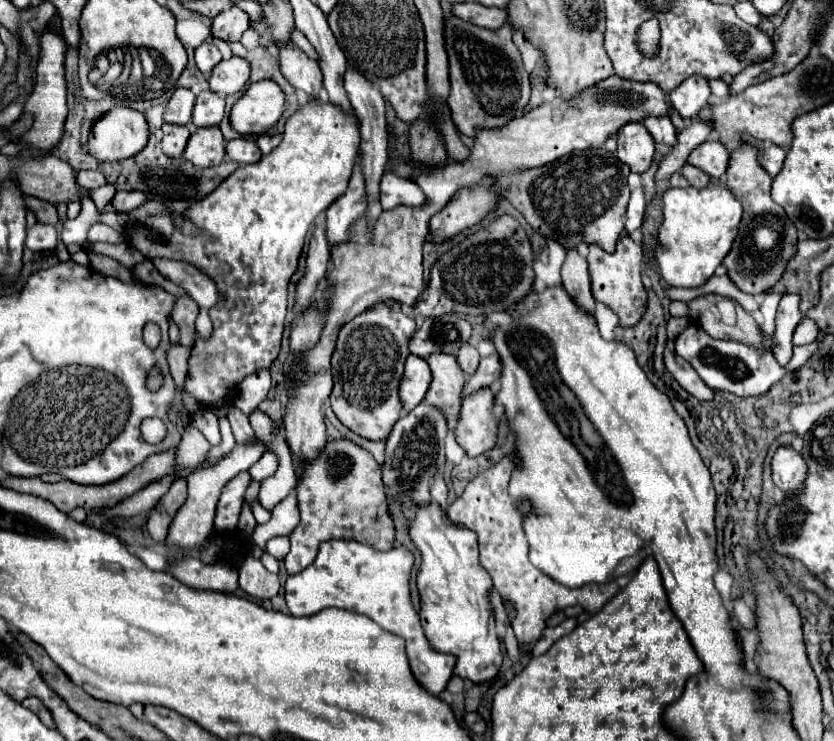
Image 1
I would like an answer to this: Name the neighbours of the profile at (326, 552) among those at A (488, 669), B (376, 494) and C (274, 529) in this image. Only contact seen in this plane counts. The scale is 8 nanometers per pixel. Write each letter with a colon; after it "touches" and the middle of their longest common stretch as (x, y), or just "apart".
A: touches (434, 647)
B: touches (341, 539)
C: apart

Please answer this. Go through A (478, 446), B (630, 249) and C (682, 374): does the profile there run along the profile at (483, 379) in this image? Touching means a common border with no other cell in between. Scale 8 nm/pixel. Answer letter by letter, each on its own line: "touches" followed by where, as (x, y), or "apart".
A: touches (476, 391)
B: apart
C: apart

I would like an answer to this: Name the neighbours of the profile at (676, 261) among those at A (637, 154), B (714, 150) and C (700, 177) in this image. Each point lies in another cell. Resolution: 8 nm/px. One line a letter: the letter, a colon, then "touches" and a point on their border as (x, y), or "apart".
A: apart
B: touches (717, 178)
C: touches (699, 187)

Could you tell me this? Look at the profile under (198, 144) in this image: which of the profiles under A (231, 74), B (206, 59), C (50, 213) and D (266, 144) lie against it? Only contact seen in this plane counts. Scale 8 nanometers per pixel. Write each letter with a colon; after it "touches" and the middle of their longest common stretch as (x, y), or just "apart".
A: apart
B: apart
C: apart
D: apart

